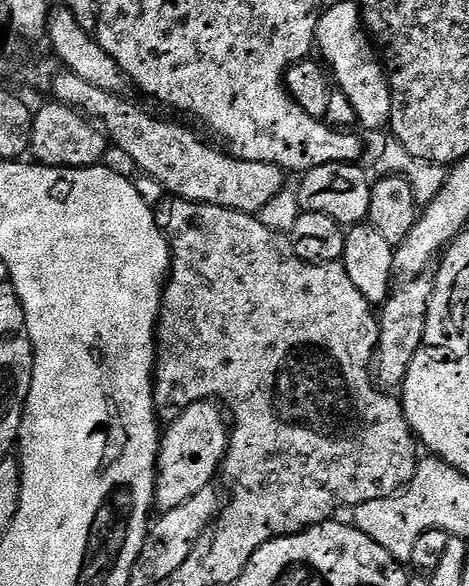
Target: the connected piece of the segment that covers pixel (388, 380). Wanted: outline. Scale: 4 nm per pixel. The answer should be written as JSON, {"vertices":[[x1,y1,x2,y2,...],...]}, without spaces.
{"vertices":[[427,275,412,277,402,283,404,285,396,284,394,286,378,314,377,381,387,391,395,391,402,386,405,375,409,371,409,363,413,363,413,359,421,347,425,335,429,303,435,290,434,280]]}

